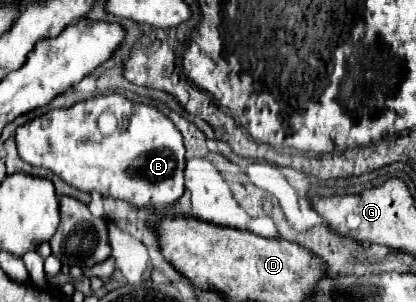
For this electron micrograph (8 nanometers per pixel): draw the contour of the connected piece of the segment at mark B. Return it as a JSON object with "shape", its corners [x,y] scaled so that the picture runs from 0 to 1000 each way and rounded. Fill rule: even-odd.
{"shape":[[[288,311],[264,318],[226,318],[197,338],[183,338],[163,358],[135,358],[120,364],[106,384],[91,384],[38,430],[38,483],[43,510],[58,536],[77,550],[101,550],[125,563],[135,583],[144,583],[159,609],[221,636],[236,629],[245,649],[269,649],[303,662],[332,689],[346,682],[409,682],[418,675],[438,636],[442,636],[442,477],[438,444],[423,430],[413,397],[404,397],[385,364],[356,344],[327,344],[327,371],[308,358],[308,331]],[[250,364],[269,364],[284,391],[284,430],[269,450],[250,450],[236,430],[236,384]]]}

